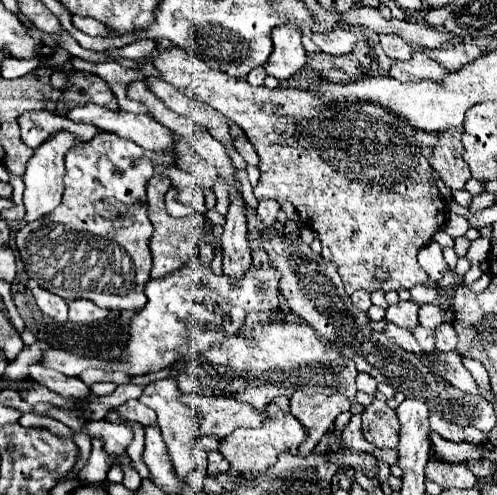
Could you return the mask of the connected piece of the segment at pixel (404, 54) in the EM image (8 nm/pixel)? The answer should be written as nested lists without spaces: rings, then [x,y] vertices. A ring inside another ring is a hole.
[[[382,34],[380,44],[382,44],[386,56],[392,60],[410,60],[410,56],[414,52],[414,48],[406,40],[402,40],[400,36],[392,36],[392,34]]]

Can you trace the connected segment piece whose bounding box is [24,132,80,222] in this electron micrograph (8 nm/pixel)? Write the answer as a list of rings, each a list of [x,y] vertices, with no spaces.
[[[58,132],[54,134],[50,140],[46,140],[42,146],[36,148],[36,154],[28,160],[28,168],[24,174],[24,206],[26,206],[26,216],[24,222],[34,222],[42,216],[46,216],[48,212],[52,212],[64,194],[64,156],[68,150],[72,150],[74,146],[78,146],[80,140],[76,140],[70,132]]]

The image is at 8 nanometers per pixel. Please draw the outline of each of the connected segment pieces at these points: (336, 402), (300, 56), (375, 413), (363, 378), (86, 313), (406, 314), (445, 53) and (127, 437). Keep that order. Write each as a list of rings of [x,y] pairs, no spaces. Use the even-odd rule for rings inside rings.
[[[294,392],[290,398],[290,414],[296,420],[300,420],[308,434],[302,448],[308,448],[310,452],[320,442],[320,438],[330,430],[336,416],[346,410],[350,410],[350,400],[346,396],[340,394],[306,396],[302,392]]]
[[[284,24],[274,28],[272,40],[274,40],[274,50],[264,68],[268,76],[276,78],[278,82],[284,82],[306,64],[302,34],[290,24]]]
[[[374,400],[362,412],[362,434],[378,448],[398,446],[398,418],[396,412],[386,406],[386,402]]]
[[[358,374],[356,378],[356,386],[360,392],[366,392],[366,394],[374,394],[376,392],[376,380],[368,374]]]
[[[86,299],[72,300],[68,307],[68,320],[75,323],[89,324],[108,316],[108,310],[102,310]]]
[[[400,300],[396,306],[388,306],[386,320],[394,322],[394,324],[398,324],[402,328],[412,330],[412,328],[418,326],[418,308],[420,306],[416,302],[412,302],[412,300],[408,300],[408,302]]]
[[[454,42],[454,44],[448,44],[446,48],[438,48],[438,50],[436,48],[434,50],[424,48],[424,52],[432,60],[438,60],[438,64],[442,64],[442,68],[446,68],[448,72],[456,72],[480,56],[478,46],[462,44],[462,42]]]
[[[88,420],[86,424],[90,436],[98,436],[104,440],[104,448],[120,460],[126,454],[128,444],[132,442],[132,430],[122,424],[110,424],[106,420]]]

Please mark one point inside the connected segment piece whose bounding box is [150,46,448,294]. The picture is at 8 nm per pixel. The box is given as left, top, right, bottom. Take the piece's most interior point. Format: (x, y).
(360, 178)

